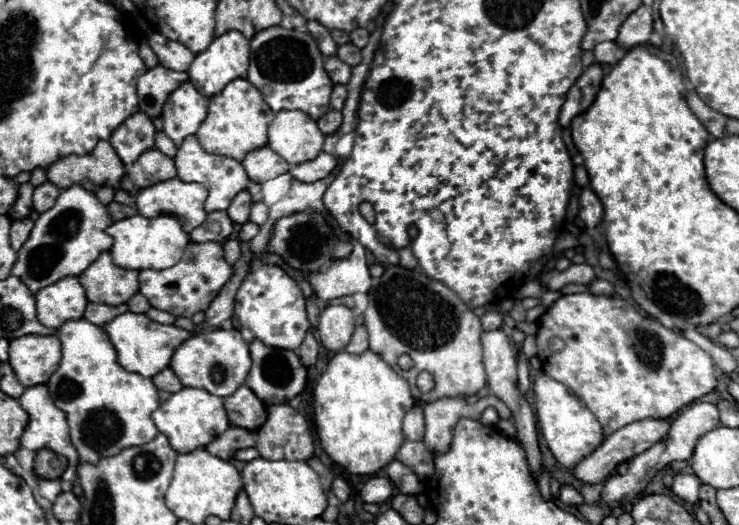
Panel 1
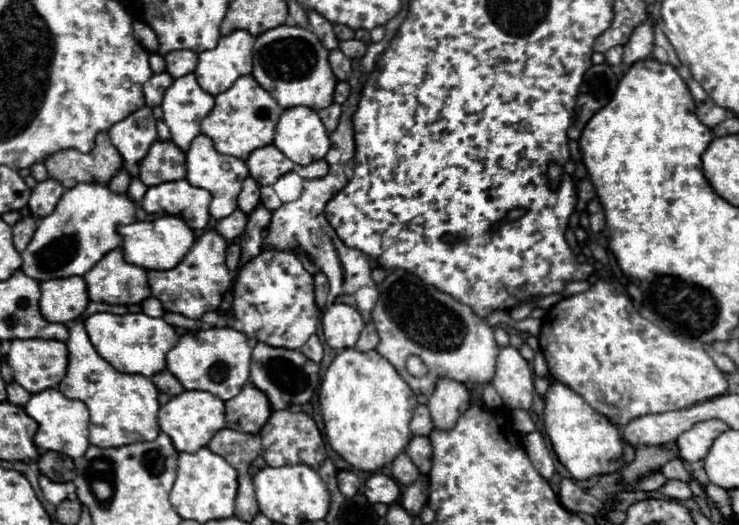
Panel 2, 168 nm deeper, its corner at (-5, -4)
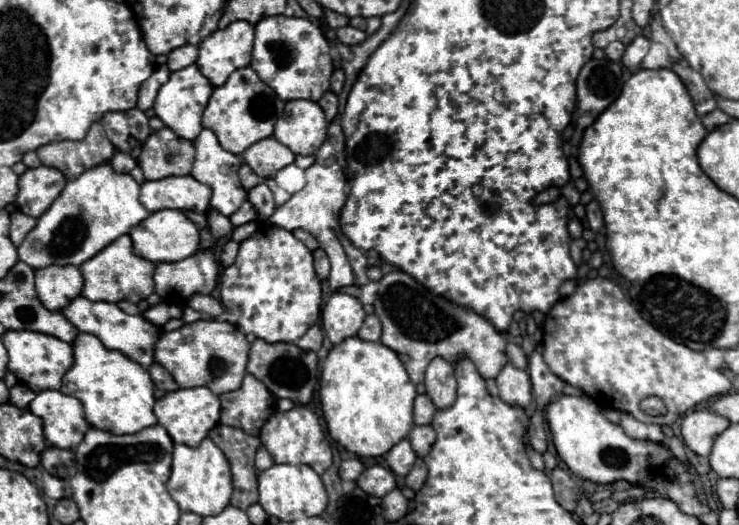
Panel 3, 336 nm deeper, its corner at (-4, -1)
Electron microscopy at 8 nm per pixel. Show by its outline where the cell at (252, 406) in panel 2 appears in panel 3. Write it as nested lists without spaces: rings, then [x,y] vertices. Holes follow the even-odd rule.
[[[245,375],[239,389],[221,395],[221,425],[239,427],[249,435],[259,435],[263,423],[277,409],[277,399],[253,375]]]

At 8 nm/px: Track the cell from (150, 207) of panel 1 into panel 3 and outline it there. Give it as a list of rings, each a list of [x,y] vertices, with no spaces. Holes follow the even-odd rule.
[[[191,175],[185,177],[165,177],[157,181],[145,181],[141,185],[141,205],[147,211],[161,209],[183,209],[205,213],[209,207],[211,189]]]

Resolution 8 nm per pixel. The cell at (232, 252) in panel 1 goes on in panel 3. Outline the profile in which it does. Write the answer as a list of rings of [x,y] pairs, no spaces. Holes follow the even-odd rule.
[[[227,241],[225,247],[223,247],[223,251],[221,251],[221,257],[219,257],[221,265],[223,265],[223,267],[233,265],[233,261],[235,261],[235,257],[237,257],[237,251],[239,251],[239,245],[237,245],[235,241]]]

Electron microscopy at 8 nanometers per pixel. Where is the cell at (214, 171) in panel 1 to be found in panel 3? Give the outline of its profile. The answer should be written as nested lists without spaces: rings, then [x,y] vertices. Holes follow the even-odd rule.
[[[203,129],[199,133],[199,137],[195,139],[195,149],[197,149],[197,155],[195,155],[195,163],[193,163],[191,175],[197,181],[201,181],[201,183],[211,187],[211,191],[213,191],[211,205],[217,211],[221,211],[223,215],[231,217],[241,207],[241,203],[247,199],[247,191],[241,187],[241,181],[239,181],[239,175],[237,175],[237,169],[241,167],[241,159],[237,155],[225,151],[219,145],[219,141],[217,141],[217,137],[215,137],[215,133],[211,129]]]

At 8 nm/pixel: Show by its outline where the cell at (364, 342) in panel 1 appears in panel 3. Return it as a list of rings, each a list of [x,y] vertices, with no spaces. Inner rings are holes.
[[[367,315],[363,327],[359,329],[359,337],[365,341],[379,341],[381,337],[381,321],[375,315]]]

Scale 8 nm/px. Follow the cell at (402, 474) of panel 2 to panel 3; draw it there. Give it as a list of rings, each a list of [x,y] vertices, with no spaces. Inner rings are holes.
[[[409,439],[399,441],[385,457],[387,457],[387,465],[391,467],[391,471],[395,475],[401,475],[401,477],[405,477],[409,473],[409,469],[413,467],[413,463],[417,459],[417,455],[415,455]]]

